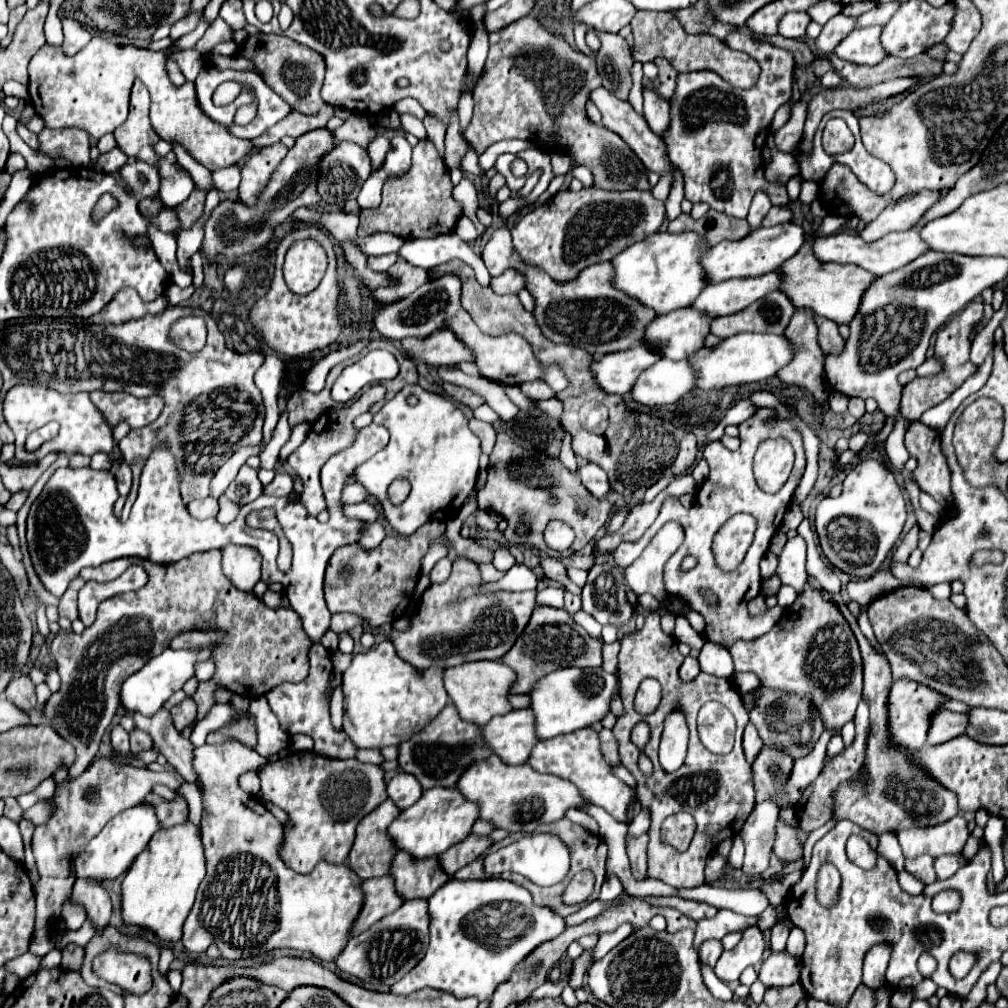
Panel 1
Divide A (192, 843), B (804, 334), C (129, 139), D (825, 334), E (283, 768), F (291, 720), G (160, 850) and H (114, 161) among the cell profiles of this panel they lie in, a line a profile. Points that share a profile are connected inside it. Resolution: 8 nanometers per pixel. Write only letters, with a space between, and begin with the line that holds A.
A G
B
C
D
E
F
H

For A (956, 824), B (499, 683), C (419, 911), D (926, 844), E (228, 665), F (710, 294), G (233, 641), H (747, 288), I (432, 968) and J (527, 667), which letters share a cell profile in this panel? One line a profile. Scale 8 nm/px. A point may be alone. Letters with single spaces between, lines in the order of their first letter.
A D
B
C
E G
F H
I
J

